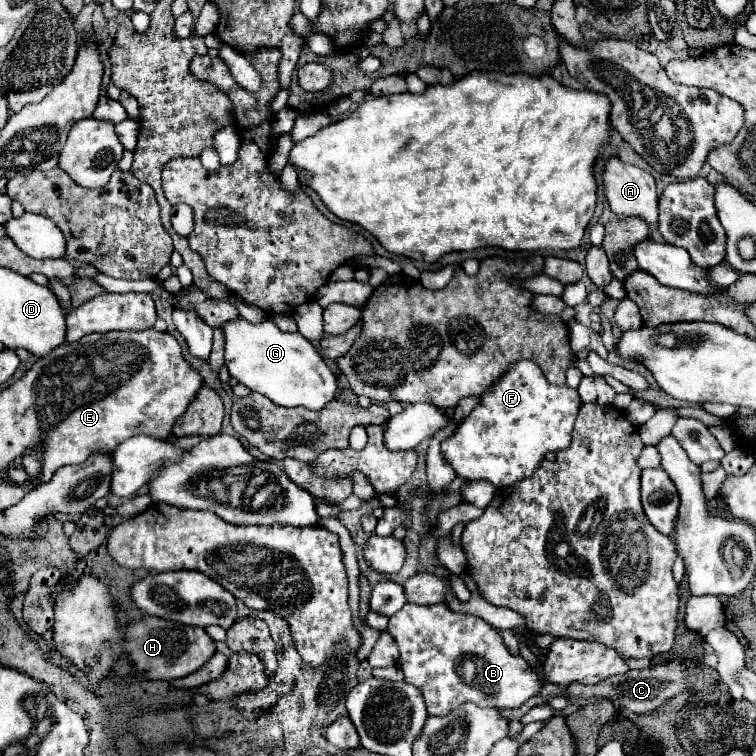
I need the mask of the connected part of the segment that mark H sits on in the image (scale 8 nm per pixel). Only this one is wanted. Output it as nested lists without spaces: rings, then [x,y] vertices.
[[[84,576],[76,586],[62,590],[54,602],[54,612],[54,646],[80,670],[86,670],[92,684],[98,684],[100,678],[108,674],[118,660],[120,650],[124,650],[130,662],[134,662],[136,668],[146,672],[152,680],[174,680],[188,676],[200,670],[216,654],[216,644],[204,628],[184,626],[146,614],[140,622],[128,624],[122,630],[116,624],[114,602],[108,588],[92,576]]]

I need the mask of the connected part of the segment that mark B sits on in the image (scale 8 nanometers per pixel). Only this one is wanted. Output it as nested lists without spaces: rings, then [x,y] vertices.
[[[406,604],[396,616],[390,618],[388,632],[394,636],[400,648],[400,668],[404,672],[404,680],[416,688],[420,688],[428,714],[446,716],[452,708],[458,708],[464,702],[474,702],[484,708],[520,708],[532,696],[538,696],[544,684],[548,682],[544,676],[544,662],[540,658],[540,672],[524,658],[514,656],[506,650],[504,642],[496,636],[496,632],[482,620],[470,614],[460,614],[448,610],[446,604]]]

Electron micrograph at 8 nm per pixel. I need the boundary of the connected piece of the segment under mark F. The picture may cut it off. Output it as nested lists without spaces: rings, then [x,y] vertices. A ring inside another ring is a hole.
[[[518,360],[516,364],[512,364],[512,368],[508,368],[508,372],[504,372],[504,376],[500,376],[498,382],[494,382],[482,392],[482,398],[476,408],[458,424],[456,432],[448,440],[444,440],[442,456],[462,478],[488,480],[498,488],[512,486],[532,476],[532,472],[540,468],[548,454],[556,454],[568,448],[568,444],[572,442],[572,428],[580,404],[582,400],[576,388],[548,384],[538,364],[532,364],[532,360]]]

